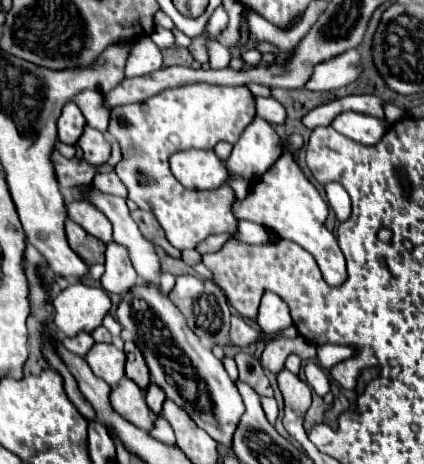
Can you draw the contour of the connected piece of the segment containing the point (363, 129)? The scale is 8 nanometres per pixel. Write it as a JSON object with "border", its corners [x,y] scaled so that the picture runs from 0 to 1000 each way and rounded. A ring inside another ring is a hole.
{"border":[[[807,241],[783,259],[778,272],[849,310],[877,315],[901,302],[920,267],[910,263],[910,254],[882,254],[849,241]]]}

